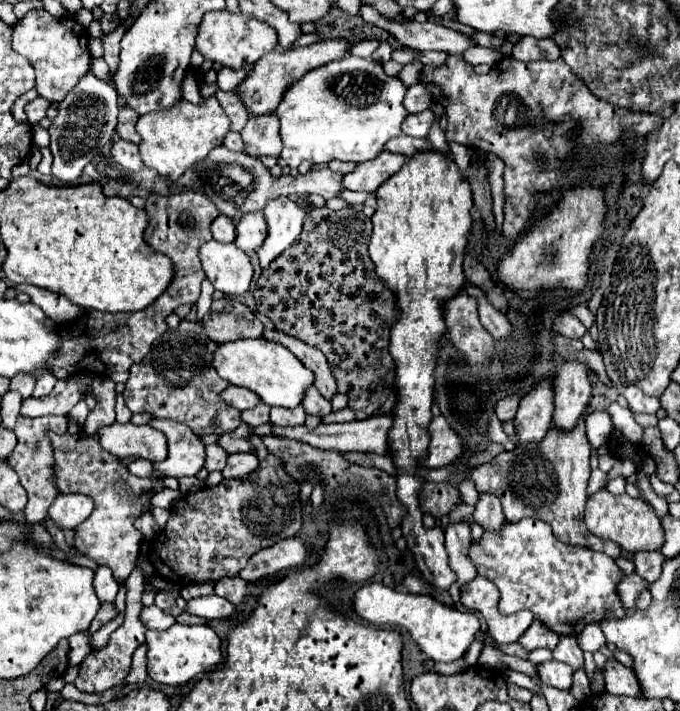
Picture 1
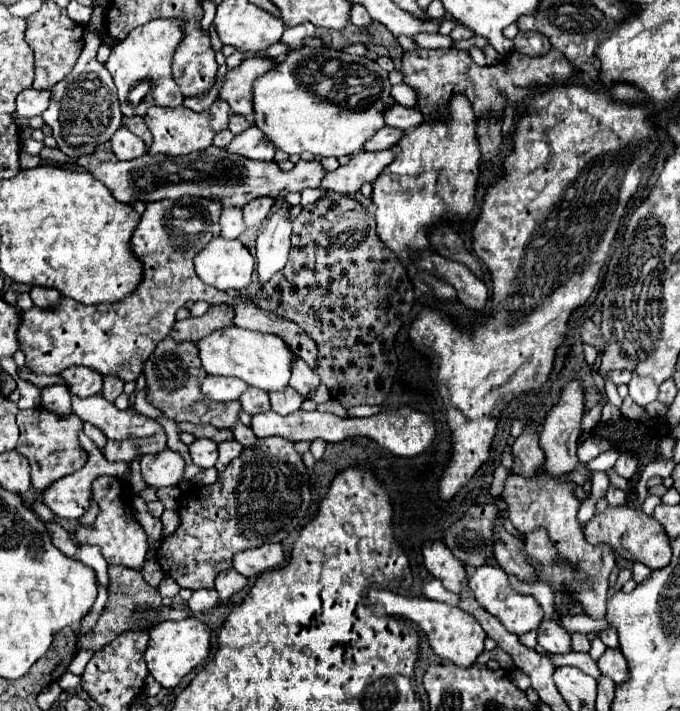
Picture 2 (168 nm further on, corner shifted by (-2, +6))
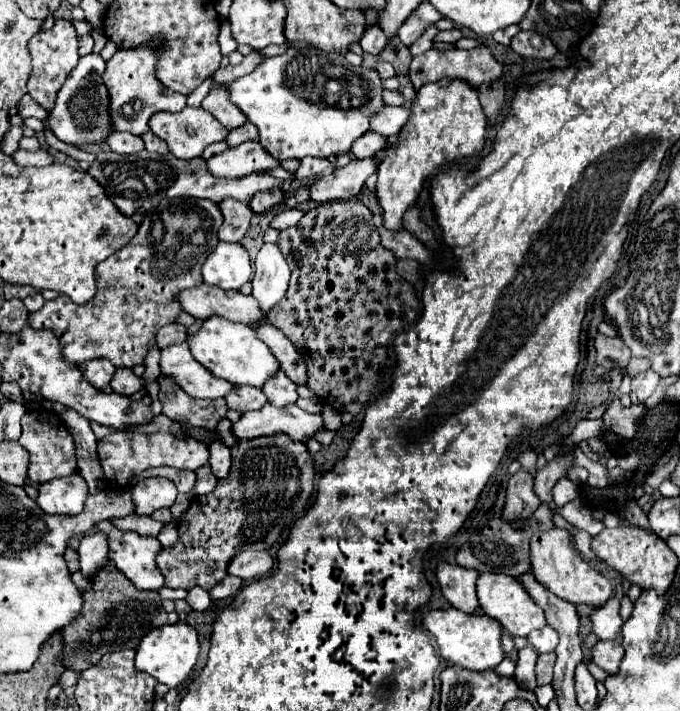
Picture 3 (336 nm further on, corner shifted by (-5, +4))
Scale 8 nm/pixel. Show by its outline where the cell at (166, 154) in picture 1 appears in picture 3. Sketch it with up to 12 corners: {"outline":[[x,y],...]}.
{"outline":[[195,107],[155,113],[149,127],[179,159],[199,157],[229,129]]}

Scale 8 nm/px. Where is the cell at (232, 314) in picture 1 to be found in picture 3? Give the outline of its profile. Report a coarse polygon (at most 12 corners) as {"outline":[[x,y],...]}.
{"outline":[[171,323],[159,329],[157,345],[183,343],[187,327]]}

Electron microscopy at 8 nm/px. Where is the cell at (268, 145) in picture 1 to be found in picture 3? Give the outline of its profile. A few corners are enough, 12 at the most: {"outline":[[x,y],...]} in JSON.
{"outline":[[259,141],[229,147],[207,161],[231,179],[275,167]]}

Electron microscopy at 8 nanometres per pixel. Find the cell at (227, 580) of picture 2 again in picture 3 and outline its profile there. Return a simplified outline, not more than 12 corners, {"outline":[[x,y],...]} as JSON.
{"outline":[[227,575],[209,591],[213,599],[237,595],[243,579]]}

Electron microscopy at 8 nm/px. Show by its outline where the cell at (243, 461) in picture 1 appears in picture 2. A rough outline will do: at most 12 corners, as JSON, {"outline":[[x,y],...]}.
{"outline":[[238,441],[218,445],[218,473],[232,459],[240,457],[242,445]]}

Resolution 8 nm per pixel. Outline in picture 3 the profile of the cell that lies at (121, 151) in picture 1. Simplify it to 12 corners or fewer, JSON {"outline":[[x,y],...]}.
{"outline":[[123,131],[107,137],[111,151],[133,155],[143,151],[143,139]]}

